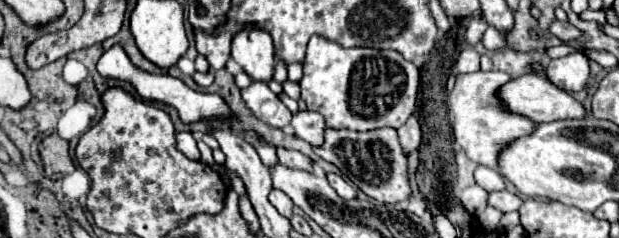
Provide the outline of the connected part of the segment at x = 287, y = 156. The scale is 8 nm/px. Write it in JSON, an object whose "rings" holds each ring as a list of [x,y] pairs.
{"rings":[[[277,146],[277,158],[281,164],[289,166],[289,168],[301,168],[301,170],[311,170],[311,160],[307,156],[303,156],[301,152],[295,150],[287,150],[283,146]]]}

